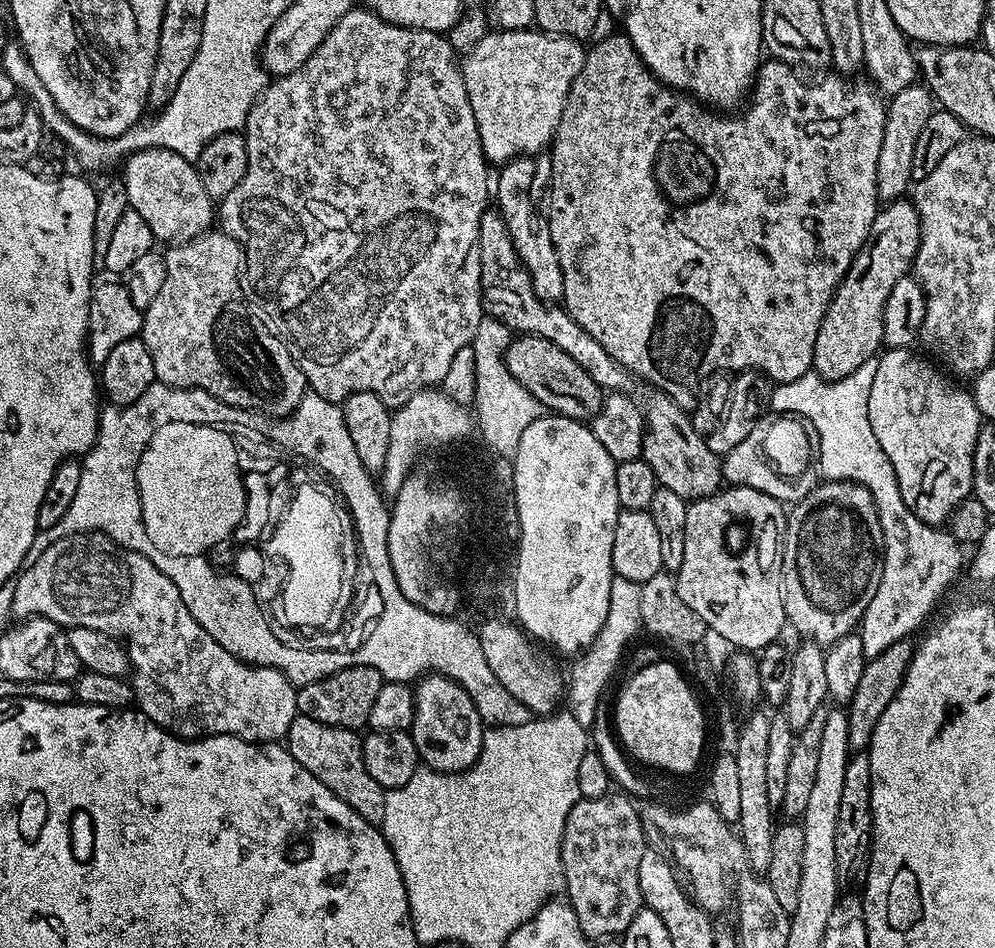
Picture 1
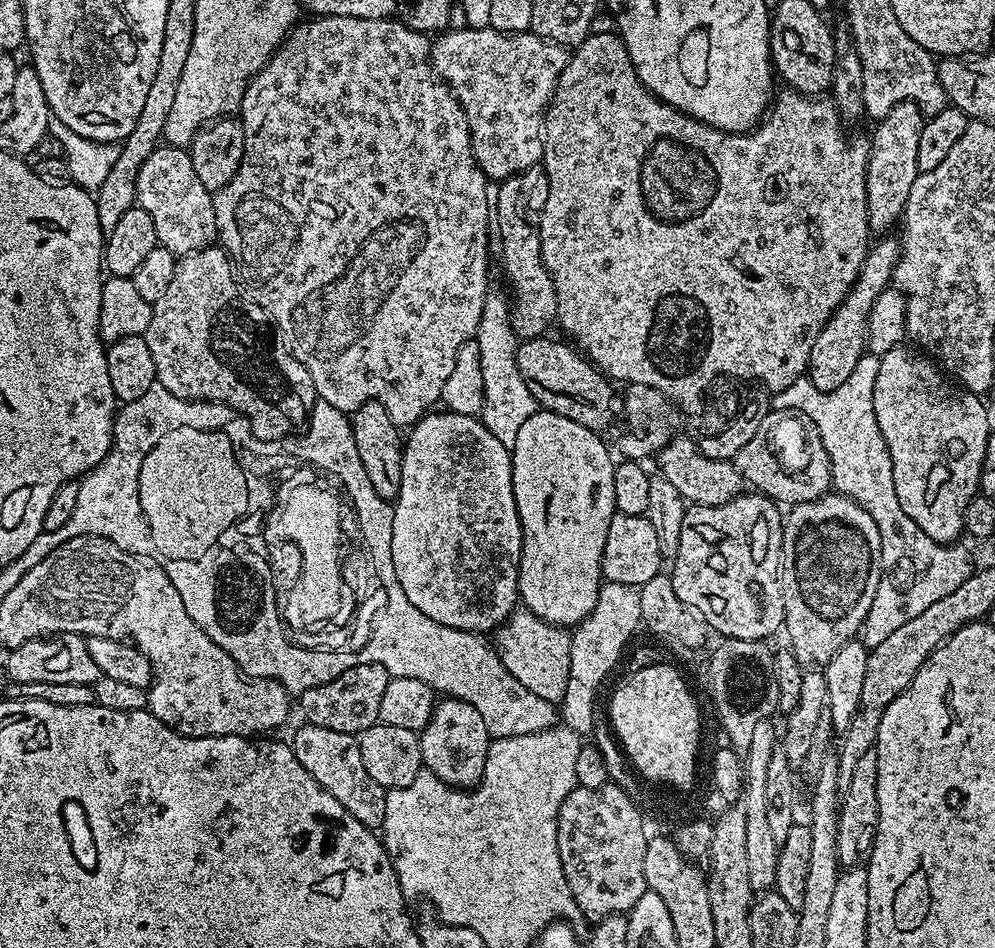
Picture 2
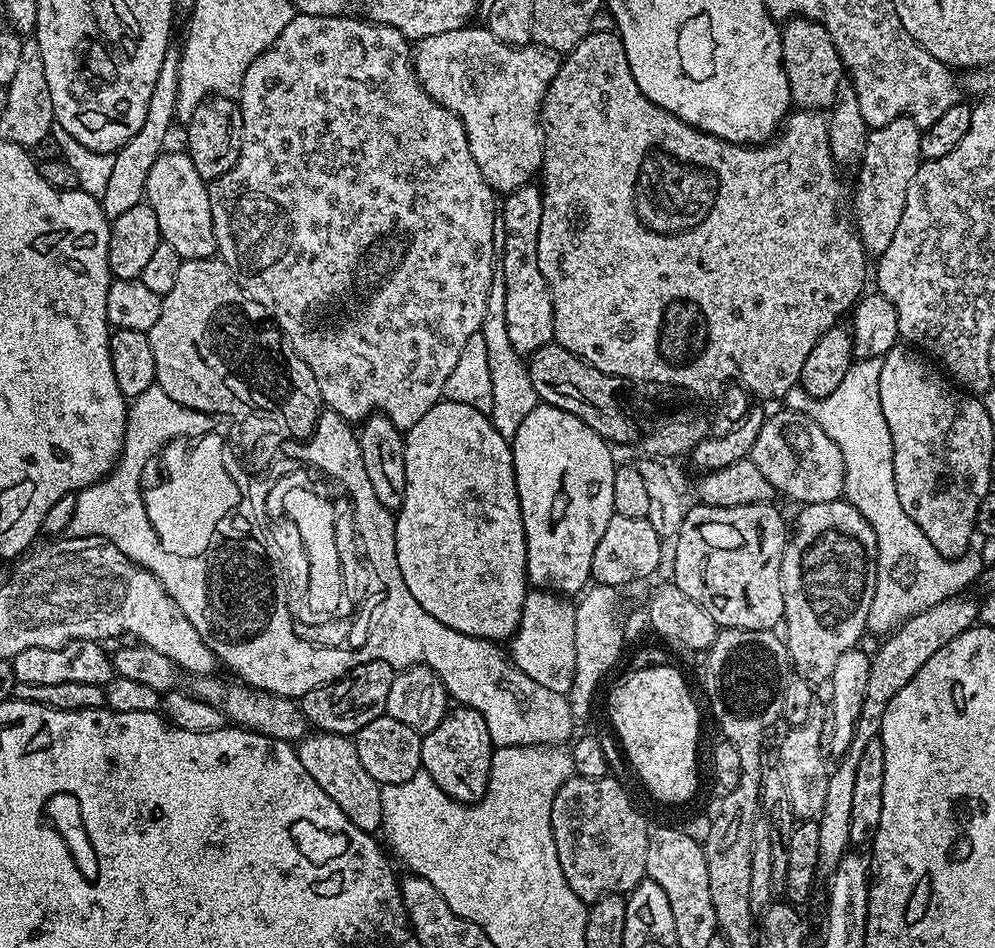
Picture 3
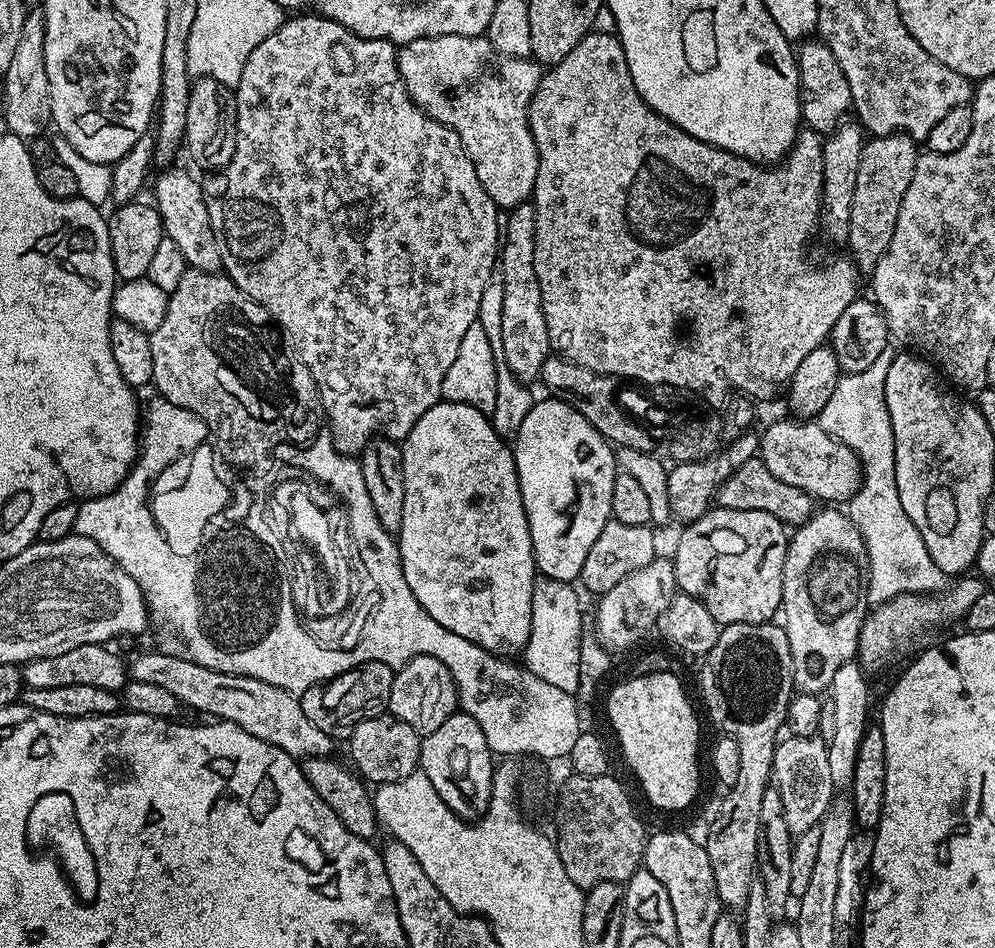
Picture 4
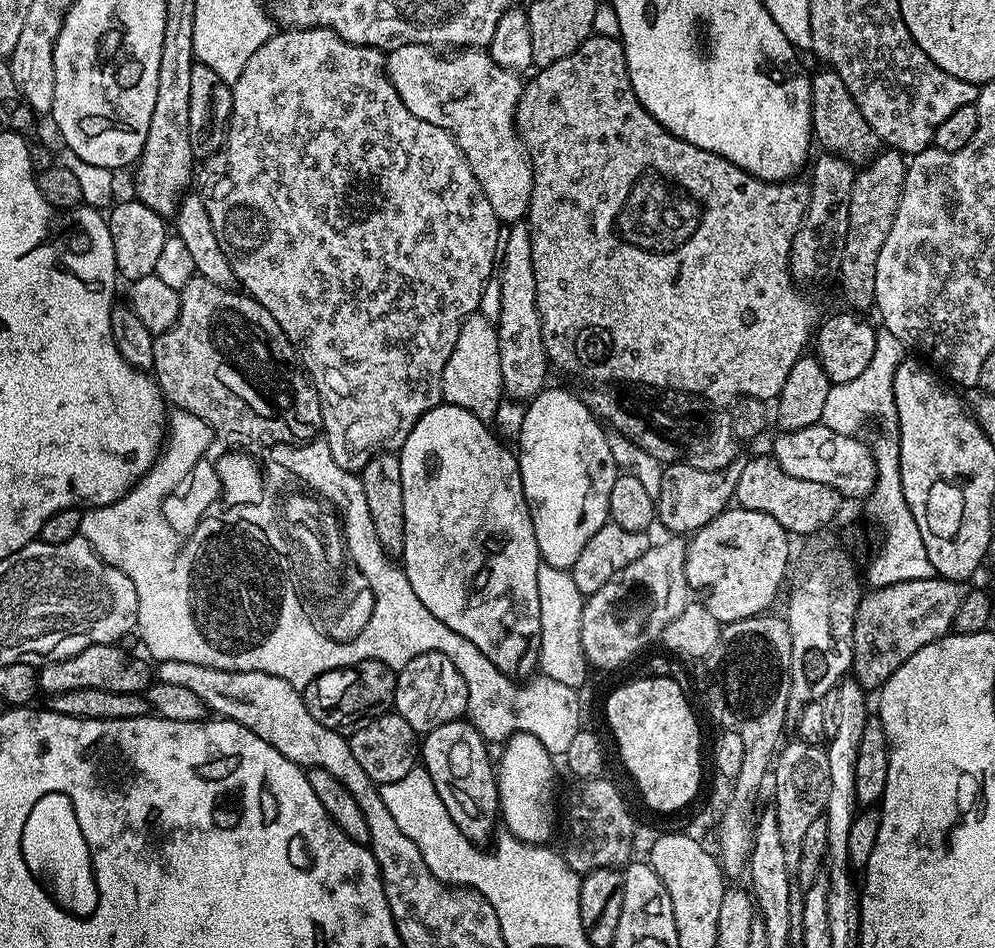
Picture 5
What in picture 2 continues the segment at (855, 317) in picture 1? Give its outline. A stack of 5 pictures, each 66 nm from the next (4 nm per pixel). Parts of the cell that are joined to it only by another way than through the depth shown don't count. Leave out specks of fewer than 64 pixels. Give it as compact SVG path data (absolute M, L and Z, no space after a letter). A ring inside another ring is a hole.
M884 238L881 244L873 243L868 250L868 256L852 289L846 298L834 310L834 314L822 326L818 338L814 338L814 350L810 350L808 359L807 379L811 380L813 388L822 392L832 392L850 374L854 374L854 366L858 366L861 356L866 352L866 331L868 311L874 306L874 298L889 287L892 271L896 267L896 259L900 256L900 246L895 239Z

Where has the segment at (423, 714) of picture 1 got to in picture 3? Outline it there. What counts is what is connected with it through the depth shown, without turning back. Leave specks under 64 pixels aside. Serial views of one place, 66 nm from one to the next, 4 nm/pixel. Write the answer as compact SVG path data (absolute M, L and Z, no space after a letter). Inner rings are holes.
M456 706L449 711L442 722L438 722L438 726L434 726L434 730L423 733L420 742L420 763L423 771L428 772L434 778L434 782L438 782L438 786L451 800L471 806L481 803L486 794L488 772L492 769L493 751L494 745L486 730L486 722L482 718L482 714L473 708Z

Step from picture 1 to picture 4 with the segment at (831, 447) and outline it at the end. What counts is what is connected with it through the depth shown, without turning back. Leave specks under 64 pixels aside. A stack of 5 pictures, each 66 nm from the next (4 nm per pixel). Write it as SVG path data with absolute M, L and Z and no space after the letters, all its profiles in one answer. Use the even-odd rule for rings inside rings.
M885 347L882 350L882 354L878 354L878 358L874 358L874 363L871 366L866 366L866 370L861 372L849 372L841 375L840 381L834 386L834 394L830 394L830 402L826 402L826 406L822 406L820 415L818 417L818 423L822 426L822 430L826 430L835 440L841 440L843 444L852 449L860 457L862 461L862 483L860 489L852 496L850 504L850 512L856 521L856 529L862 534L864 539L864 547L866 549L866 584L872 592L876 595L876 598L880 600L889 599L893 596L892 586L898 586L898 591L906 591L906 578L913 576L914 572L918 573L918 566L922 564L928 564L932 558L930 556L930 550L926 550L926 542L922 542L922 534L918 534L918 526L914 526L914 522L910 522L910 518L906 514L906 510L902 510L902 502L898 498L898 490L896 489L896 459L894 458L894 434L892 433L892 426L888 423L888 407L884 401L884 387L886 386L886 376L890 370L890 362L894 355L891 347Z

